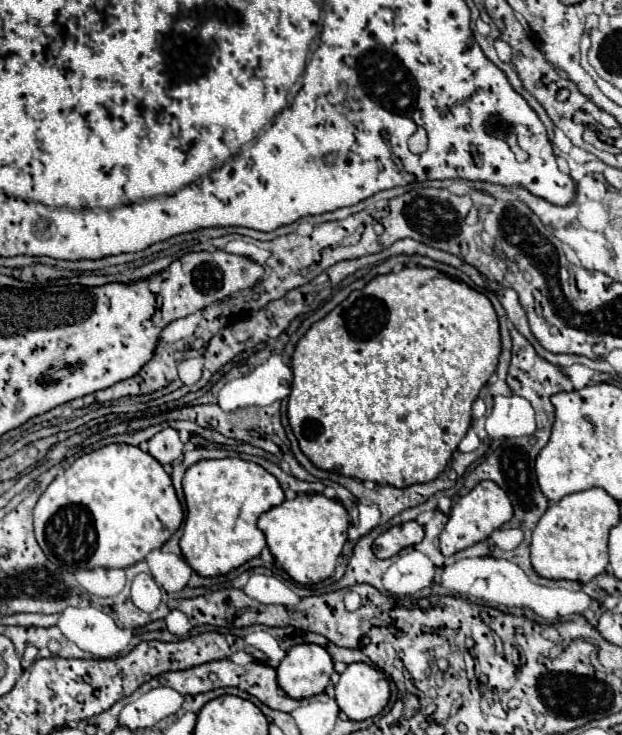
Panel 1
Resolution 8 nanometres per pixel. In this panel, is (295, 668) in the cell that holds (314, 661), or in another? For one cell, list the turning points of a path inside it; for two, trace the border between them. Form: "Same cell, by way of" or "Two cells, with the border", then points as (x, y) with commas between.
Same cell, by way of (306, 669)

